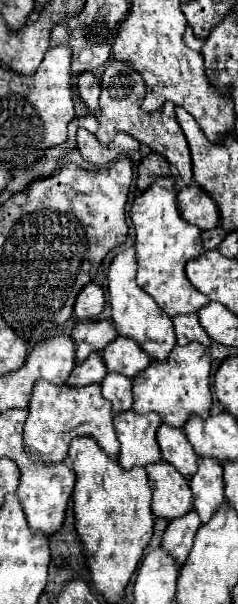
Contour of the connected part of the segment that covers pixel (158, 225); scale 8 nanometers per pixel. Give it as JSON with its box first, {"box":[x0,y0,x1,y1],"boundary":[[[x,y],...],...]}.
{"box":[130,178,212,348],"boundary":[[[156,178],[146,192],[136,196],[130,208],[130,218],[136,230],[136,242],[134,242],[136,262],[138,262],[136,284],[146,294],[150,294],[170,318],[176,316],[172,318],[172,322],[180,346],[186,346],[190,342],[200,342],[202,346],[208,348],[212,340],[208,338],[208,334],[204,334],[204,328],[200,326],[198,316],[194,312],[208,306],[210,300],[204,294],[200,294],[184,274],[184,266],[204,252],[200,230],[182,220],[176,204],[176,192],[178,188],[172,178]]]}

